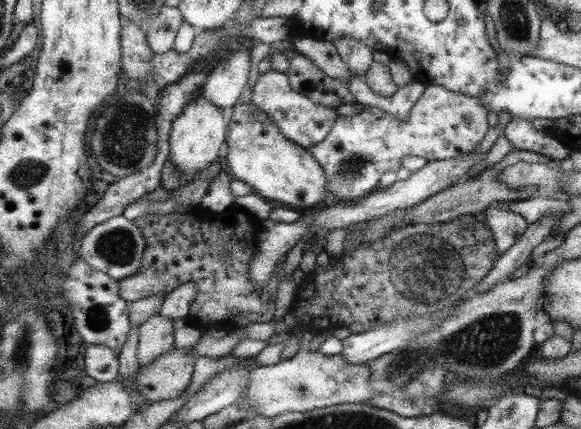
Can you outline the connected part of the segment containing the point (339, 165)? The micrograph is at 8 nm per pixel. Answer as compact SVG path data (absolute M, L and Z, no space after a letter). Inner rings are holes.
M427 85L421 98L417 100L407 120L397 120L391 114L383 112L383 109L365 107L357 116L341 118L331 127L330 134L325 140L309 148L315 160L322 165L326 175L327 196L331 201L348 202L364 198L375 191L375 187L381 182L382 176L391 170L398 171L401 168L401 160L405 156L423 156L427 161L457 158L475 151L487 130L486 108L483 103L475 97L467 96L465 93L455 92L445 88L443 85Z

